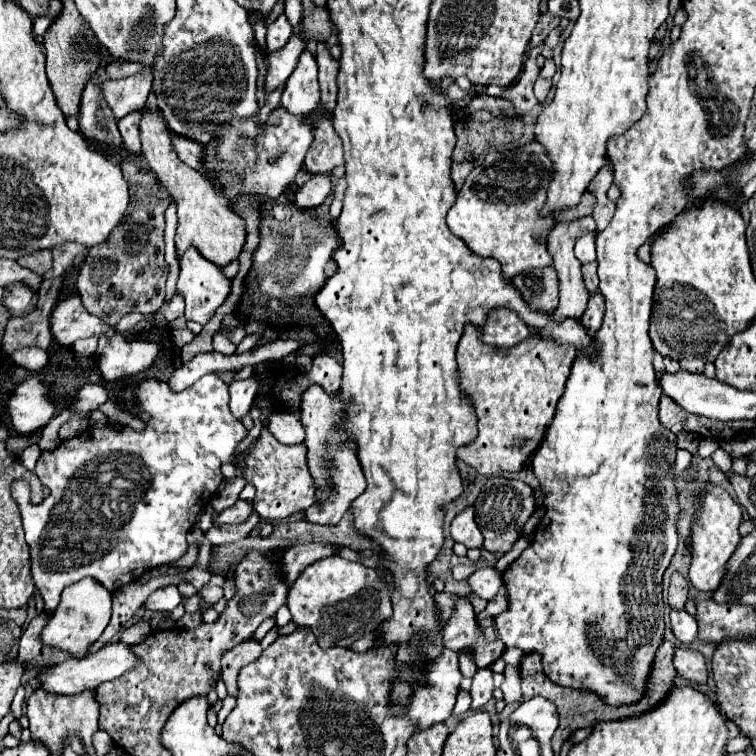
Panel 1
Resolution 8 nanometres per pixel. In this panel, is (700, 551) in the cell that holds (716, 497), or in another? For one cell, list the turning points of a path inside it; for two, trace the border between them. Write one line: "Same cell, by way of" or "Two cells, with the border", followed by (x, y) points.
Same cell, by way of (711, 524)

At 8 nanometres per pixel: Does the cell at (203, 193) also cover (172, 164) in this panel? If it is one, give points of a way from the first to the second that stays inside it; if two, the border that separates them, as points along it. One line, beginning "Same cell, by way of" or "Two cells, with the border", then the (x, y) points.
Same cell, by way of (183, 181), (174, 172)

